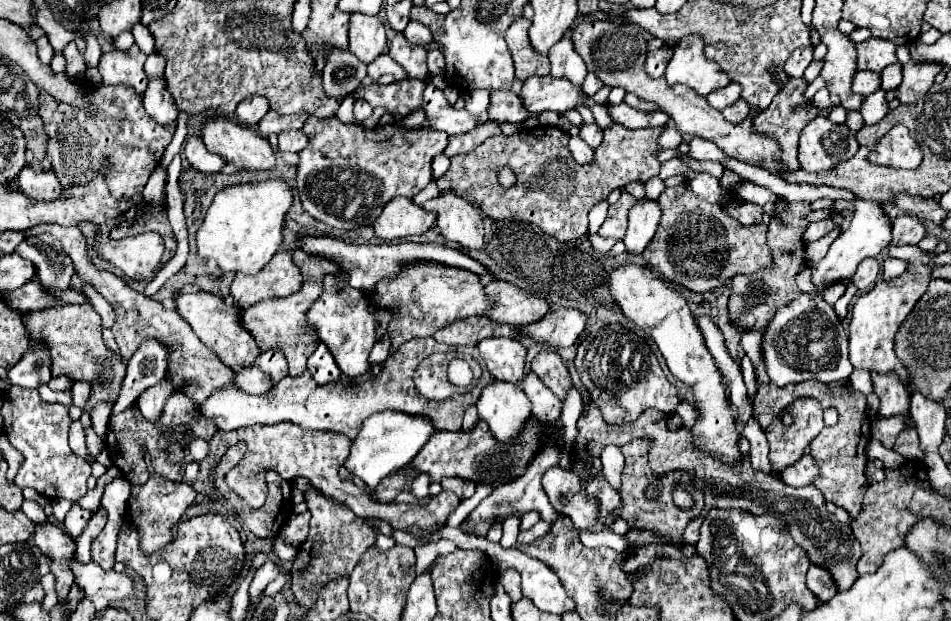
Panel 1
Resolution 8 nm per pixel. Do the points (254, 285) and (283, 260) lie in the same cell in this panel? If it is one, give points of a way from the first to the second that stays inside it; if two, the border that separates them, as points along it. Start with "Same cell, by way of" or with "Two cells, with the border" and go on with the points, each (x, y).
Same cell, by way of (269, 280)

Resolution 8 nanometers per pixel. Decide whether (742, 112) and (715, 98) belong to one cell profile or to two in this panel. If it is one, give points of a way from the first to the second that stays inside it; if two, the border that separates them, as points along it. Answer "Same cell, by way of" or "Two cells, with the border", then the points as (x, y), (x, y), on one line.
Two cells, with the border (721, 111), (723, 111), (726, 107), (734, 104), (735, 102), (737, 102), (737, 100), (739, 100), (740, 97), (742, 97)

